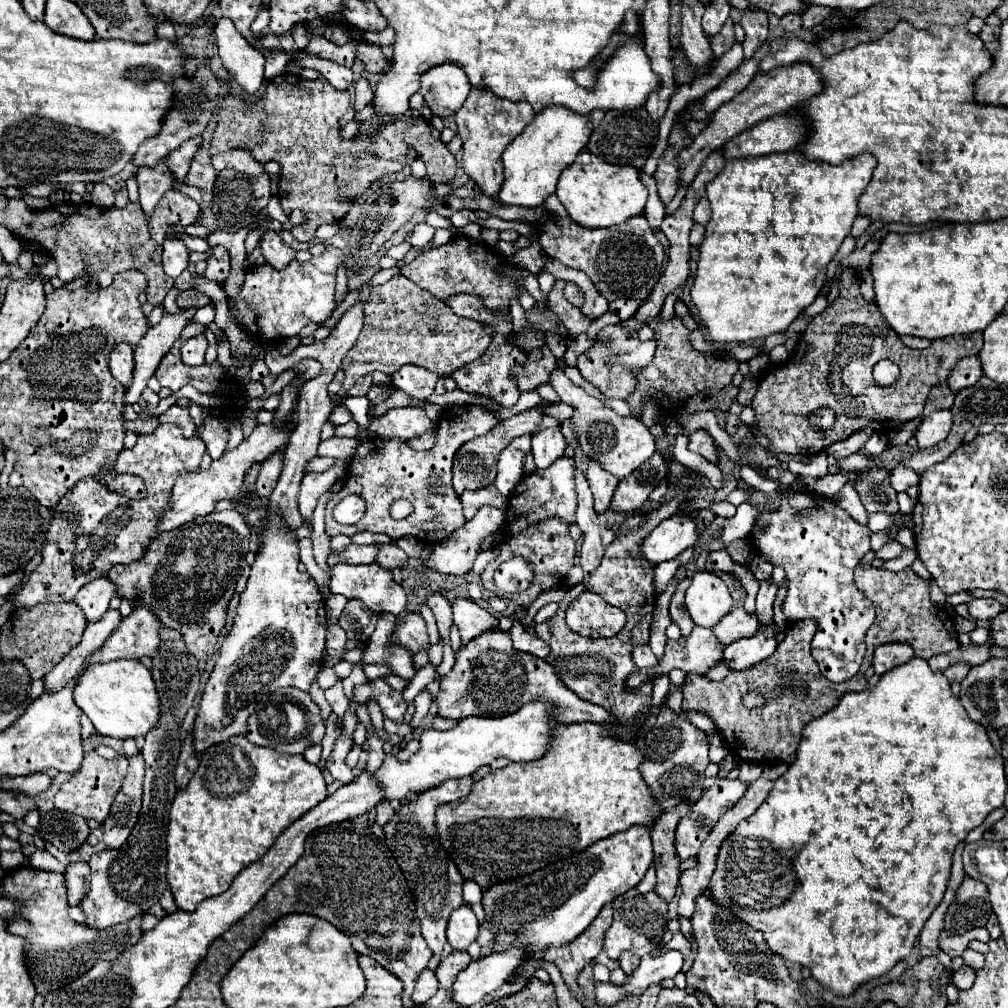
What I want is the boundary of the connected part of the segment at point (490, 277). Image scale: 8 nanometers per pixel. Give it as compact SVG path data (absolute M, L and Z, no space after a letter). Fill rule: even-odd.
M457 235L447 245L441 245L437 249L427 249L413 263L403 265L401 275L411 279L415 285L429 291L437 299L447 299L457 293L475 293L475 295L481 295L485 305L491 309L509 309L509 297L511 295L519 297L519 291L517 291L519 285L523 285L537 303L543 301L535 275L519 267L507 269L505 265L501 265L497 255L491 253L491 249L479 247L477 243L473 243L471 239L463 235Z

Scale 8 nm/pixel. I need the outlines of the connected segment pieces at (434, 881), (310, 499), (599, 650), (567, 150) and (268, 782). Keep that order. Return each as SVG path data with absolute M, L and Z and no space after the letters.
M461 777L461 779L451 779L443 781L435 789L421 791L415 801L403 801L401 807L395 811L391 821L383 827L385 831L385 841L387 847L393 851L395 859L399 861L399 867L413 891L415 903L417 903L417 917L421 921L421 933L427 941L427 945L433 949L433 961L439 961L441 949L447 943L445 939L445 927L447 927L447 917L451 915L453 909L463 905L463 895L461 895L461 885L463 877L455 863L451 859L441 859L439 851L433 851L433 835L435 835L435 809L443 803L459 801L471 793L473 779L471 777Z
M337 461L329 471L325 471L325 473L307 473L301 479L299 513L301 513L305 525L313 525L313 511L315 511L319 495L323 495L341 475L343 475L343 463Z
M635 533L619 535L605 549L605 557L603 557L601 565L595 569L595 573L589 577L587 589L601 595L609 605L619 607L627 615L627 625L615 637L609 637L609 639L587 639L587 637L581 637L581 635L569 631L569 627L565 623L565 611L569 607L569 601L577 599L585 591L585 585L577 585L567 591L565 599L559 603L557 615L549 623L545 621L541 625L535 625L537 635L543 641L547 641L551 647L551 655L545 661L555 669L557 677L577 697L587 699L589 703L601 705L609 713L619 717L619 721L623 725L619 729L609 727L609 733L617 735L619 739L625 739L625 741L631 741L631 733L637 729L635 717L639 713L645 713L651 707L653 685L639 689L639 693L627 693L627 689L623 689L621 681L623 681L623 677L627 677L627 673L635 671L635 665L631 661L631 649L635 645L641 645L641 643L645 645L649 641L649 627L651 627L651 617L653 617L653 609L655 609L655 601L657 601L653 581L655 581L655 567L641 555L639 537Z
M559 105L537 113L533 123L527 125L527 129L503 153L505 181L499 191L499 201L503 205L539 207L551 193L555 193L561 171L575 161L579 151L587 145L591 133L593 123L589 115L579 115Z
M231 737L231 741L223 743L223 745L215 745L211 747L207 753L203 753L199 757L199 769L195 771L193 779L191 779L191 785L183 791L183 793L177 793L173 805L171 805L171 821L169 821L169 833L167 833L167 881L169 881L169 889L175 897L175 903L179 909L183 911L195 911L197 905L209 897L215 897L223 891L227 891L233 883L233 879L251 863L259 861L275 843L275 839L293 823L297 821L299 817L303 817L309 809L313 809L317 803L321 803L323 799L327 797L327 785L325 785L325 779L319 771L317 765L311 765L307 763L301 755L281 755L277 753L275 749L269 749L269 747L257 747L253 743L249 743L245 737Z

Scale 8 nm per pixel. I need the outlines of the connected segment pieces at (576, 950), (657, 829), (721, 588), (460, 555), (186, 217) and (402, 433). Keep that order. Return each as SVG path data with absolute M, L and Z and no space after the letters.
M607 903L601 909L599 917L595 917L595 921L571 945L543 951L543 959L557 965L565 983L579 999L583 997L583 993L577 993L577 975L583 971L585 965L593 963L595 957L601 953L603 937L611 927L611 921L613 921L613 905Z
M683 801L675 805L671 811L665 811L659 821L655 823L651 831L653 839L653 851L655 851L655 861L657 865L657 887L655 893L659 897L665 897L665 901L671 901L679 883L679 855L675 849L675 829L681 817L689 811L689 801Z
M709 571L695 573L693 583L685 593L685 607L695 625L715 627L731 609L727 583Z
M481 507L475 517L465 523L461 529L451 533L447 539L435 545L431 555L433 571L437 573L453 573L465 575L473 569L473 561L481 551L483 539L493 535L503 527L505 511L497 507Z
M175 189L167 191L157 203L157 209L149 221L149 233L159 245L163 245L169 225L187 227L197 221L197 215L199 215L197 201Z
M401 407L401 409L389 409L383 417L375 419L369 425L371 435L377 437L403 437L403 439L415 439L421 437L431 429L431 419L425 415L425 409L421 407Z

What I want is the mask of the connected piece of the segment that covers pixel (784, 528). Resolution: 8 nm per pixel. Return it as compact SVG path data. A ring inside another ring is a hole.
M781 487L781 507L777 511L765 511L759 515L757 523L765 525L763 531L753 531L751 541L761 557L767 557L773 565L781 565L787 573L787 597L783 601L783 613L795 619L815 619L817 631L811 643L811 655L819 665L819 671L833 683L847 681L857 675L863 655L865 655L865 633L875 621L873 603L855 589L853 571L869 547L869 529L857 521L851 521L843 509L833 505L833 501L813 495L801 493L799 497L791 497L785 487Z

